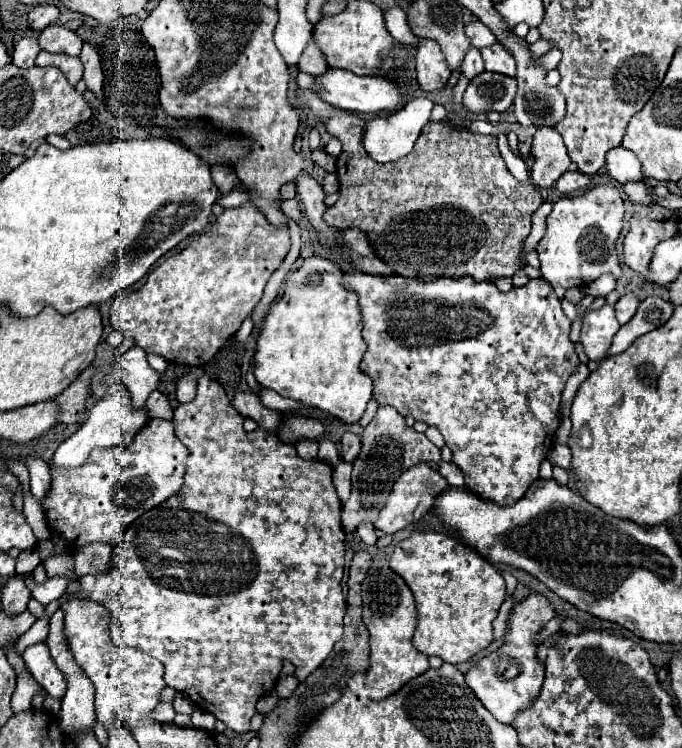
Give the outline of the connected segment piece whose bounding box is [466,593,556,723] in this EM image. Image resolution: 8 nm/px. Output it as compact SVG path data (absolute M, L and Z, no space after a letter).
M530 593L524 601L516 603L510 609L504 643L490 655L482 657L466 673L466 685L500 723L512 723L516 719L516 713L524 711L524 707L530 707L532 699L540 695L540 687L544 683L544 663L536 655L538 643L534 641L538 639L542 627L554 617L556 611L552 603L540 593Z

